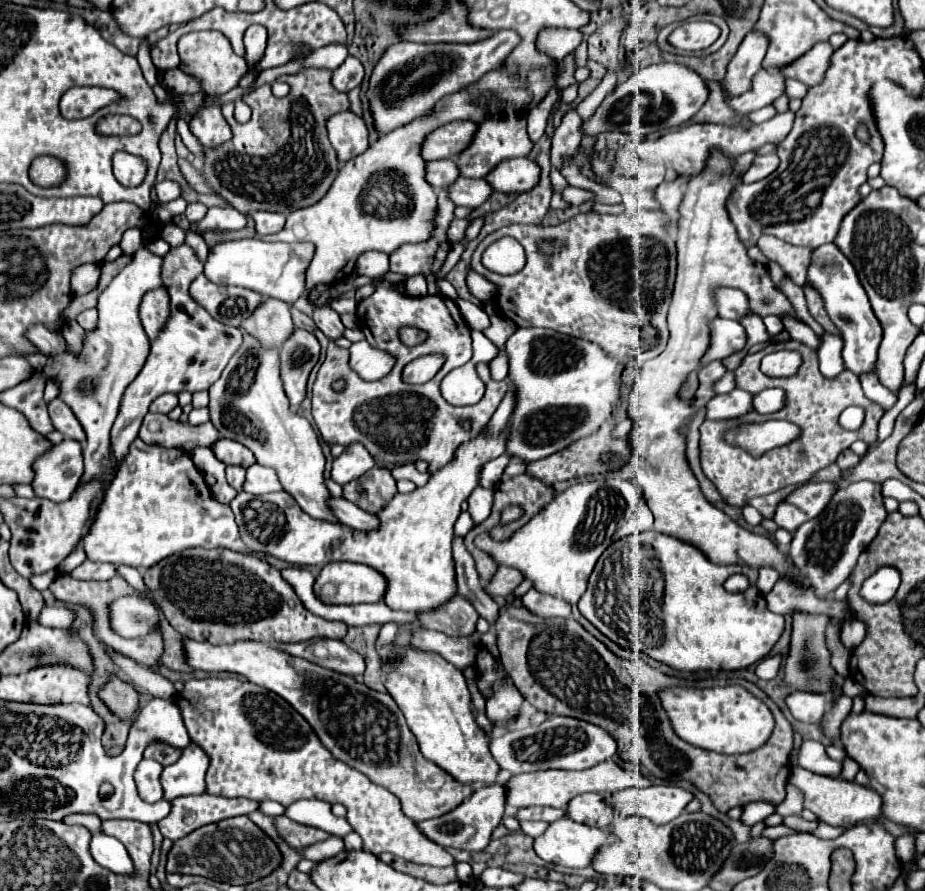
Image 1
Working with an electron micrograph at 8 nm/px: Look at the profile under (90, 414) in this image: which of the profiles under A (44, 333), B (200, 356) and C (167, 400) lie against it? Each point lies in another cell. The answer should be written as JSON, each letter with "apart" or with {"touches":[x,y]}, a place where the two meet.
{"A":{"touches":[57,354]},"B":{"touches":[121,399]},"C":"apart"}

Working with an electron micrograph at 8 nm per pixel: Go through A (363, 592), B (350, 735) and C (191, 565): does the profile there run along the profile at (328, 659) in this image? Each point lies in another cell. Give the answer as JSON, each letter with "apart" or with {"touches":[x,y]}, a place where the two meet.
{"A":"apart","B":{"touches":[312,662]},"C":{"touches":[308,639]}}

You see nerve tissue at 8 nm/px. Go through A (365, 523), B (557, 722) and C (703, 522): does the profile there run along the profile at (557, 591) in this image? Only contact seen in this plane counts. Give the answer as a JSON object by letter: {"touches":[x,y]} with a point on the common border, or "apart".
{"A":"apart","B":"apart","C":{"touches":[641,490]}}

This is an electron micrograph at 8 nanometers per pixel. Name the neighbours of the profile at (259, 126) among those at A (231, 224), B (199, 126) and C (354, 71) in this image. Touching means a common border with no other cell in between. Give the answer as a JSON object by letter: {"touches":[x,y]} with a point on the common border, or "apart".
{"A":{"touches":[236,209]},"B":{"touches":[229,127]},"C":{"touches":[333,86]}}

